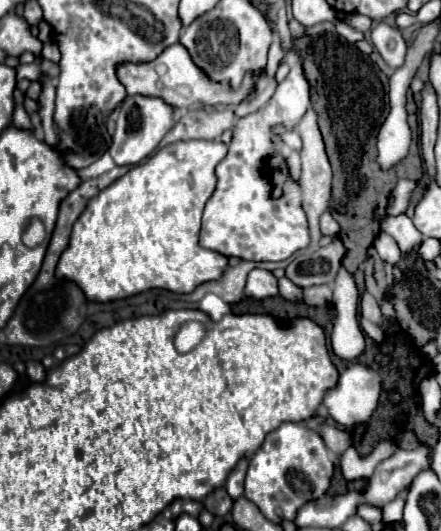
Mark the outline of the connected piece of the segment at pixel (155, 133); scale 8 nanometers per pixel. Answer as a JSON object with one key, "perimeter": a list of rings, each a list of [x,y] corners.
{"perimeter":[[[128,96],[124,104],[118,108],[118,118],[114,120],[110,156],[118,166],[134,166],[156,150],[156,146],[172,126],[174,126],[174,110],[164,100]]]}

